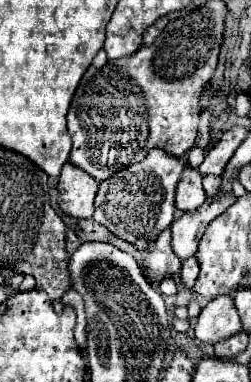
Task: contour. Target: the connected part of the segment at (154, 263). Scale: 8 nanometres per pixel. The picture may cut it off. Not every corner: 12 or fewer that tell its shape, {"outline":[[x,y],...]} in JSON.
{"outline":[[164,229],[144,253],[144,275],[152,285],[180,271],[180,259]]}

